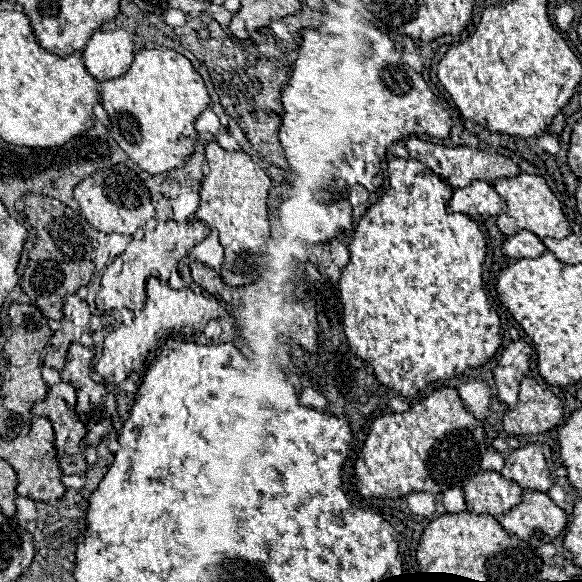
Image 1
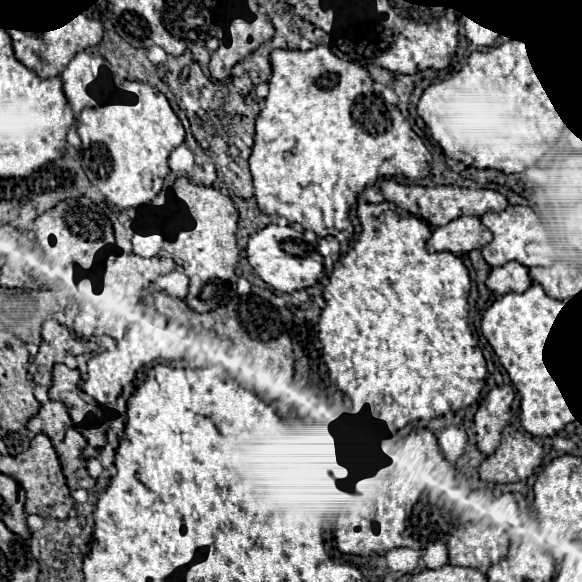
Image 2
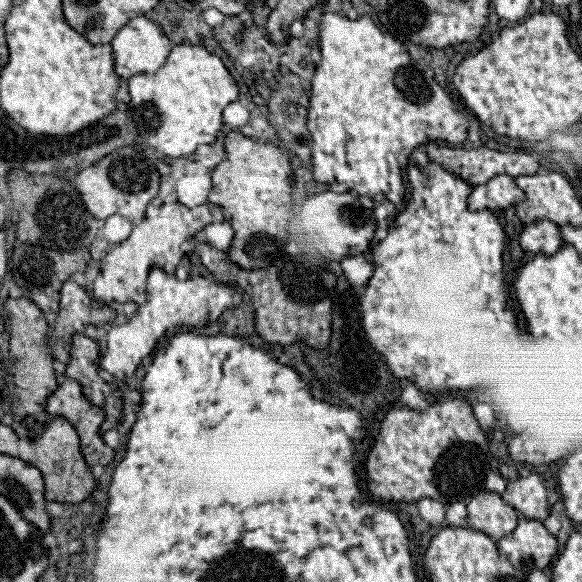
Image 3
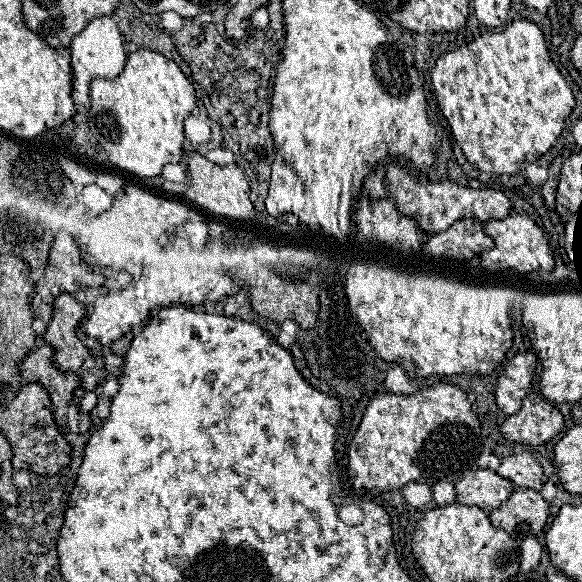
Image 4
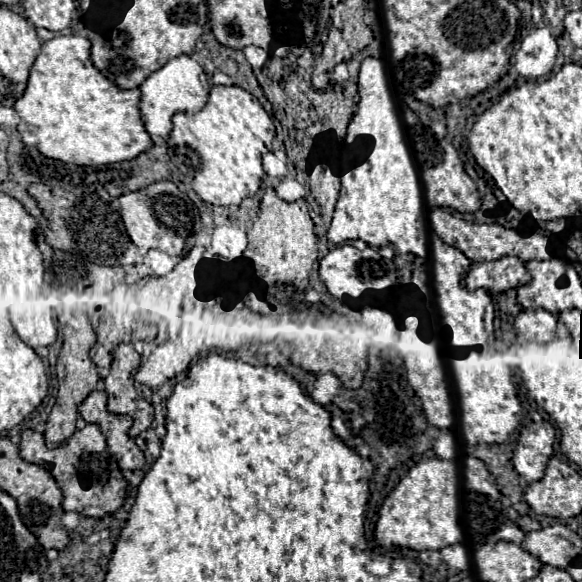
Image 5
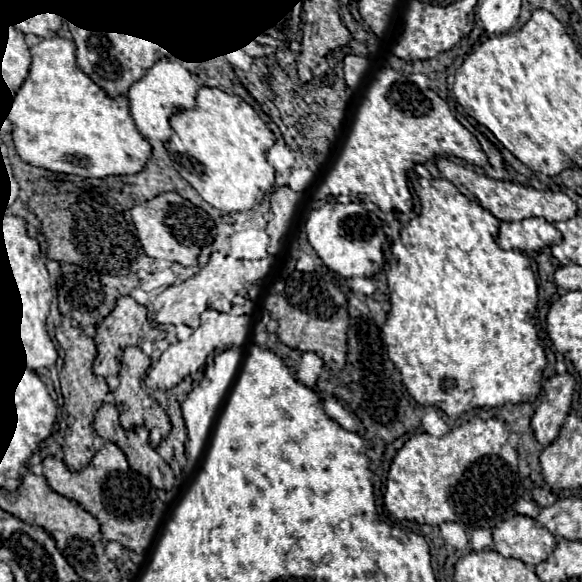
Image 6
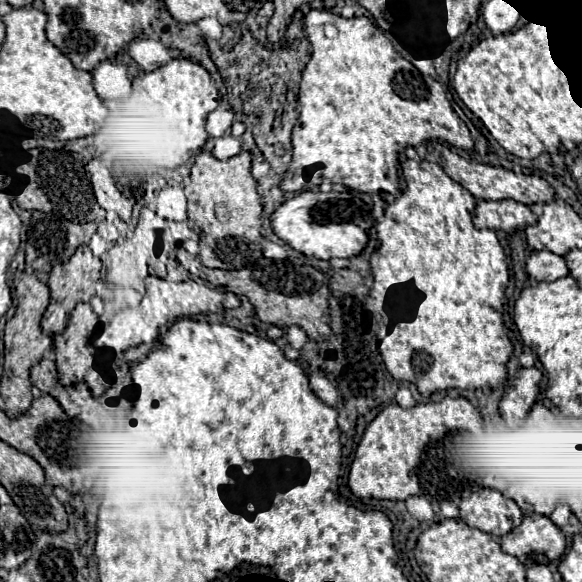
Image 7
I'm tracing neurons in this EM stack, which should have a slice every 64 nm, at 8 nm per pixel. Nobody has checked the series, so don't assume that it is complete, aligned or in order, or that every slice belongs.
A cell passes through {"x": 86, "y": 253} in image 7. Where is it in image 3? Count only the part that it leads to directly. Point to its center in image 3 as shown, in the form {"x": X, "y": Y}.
{"x": 76, "y": 313}

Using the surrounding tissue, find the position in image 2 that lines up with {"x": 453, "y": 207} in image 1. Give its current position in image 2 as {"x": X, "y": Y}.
{"x": 435, "y": 245}

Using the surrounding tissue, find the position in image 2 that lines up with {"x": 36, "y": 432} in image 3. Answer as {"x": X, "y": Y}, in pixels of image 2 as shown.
{"x": 18, "y": 449}

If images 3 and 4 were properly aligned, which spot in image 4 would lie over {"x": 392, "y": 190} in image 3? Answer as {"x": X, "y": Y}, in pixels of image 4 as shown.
{"x": 340, "y": 228}

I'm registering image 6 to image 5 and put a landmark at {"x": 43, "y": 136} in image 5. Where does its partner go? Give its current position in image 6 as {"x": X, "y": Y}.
{"x": 44, "y": 145}

